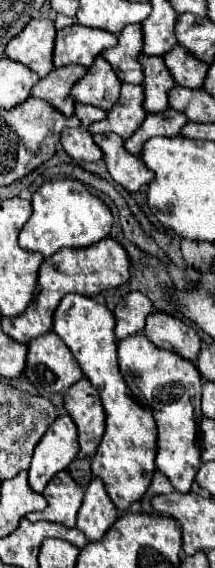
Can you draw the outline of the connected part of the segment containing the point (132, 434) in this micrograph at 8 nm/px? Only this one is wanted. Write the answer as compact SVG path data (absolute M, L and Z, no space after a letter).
M66 294L54 312L54 332L64 340L78 360L84 376L100 390L100 398L106 410L106 432L92 460L94 476L102 478L108 496L120 512L132 502L140 500L150 486L156 464L156 424L154 414L146 406L138 406L118 368L116 336L114 336L114 314L98 304L94 298L82 294Z

